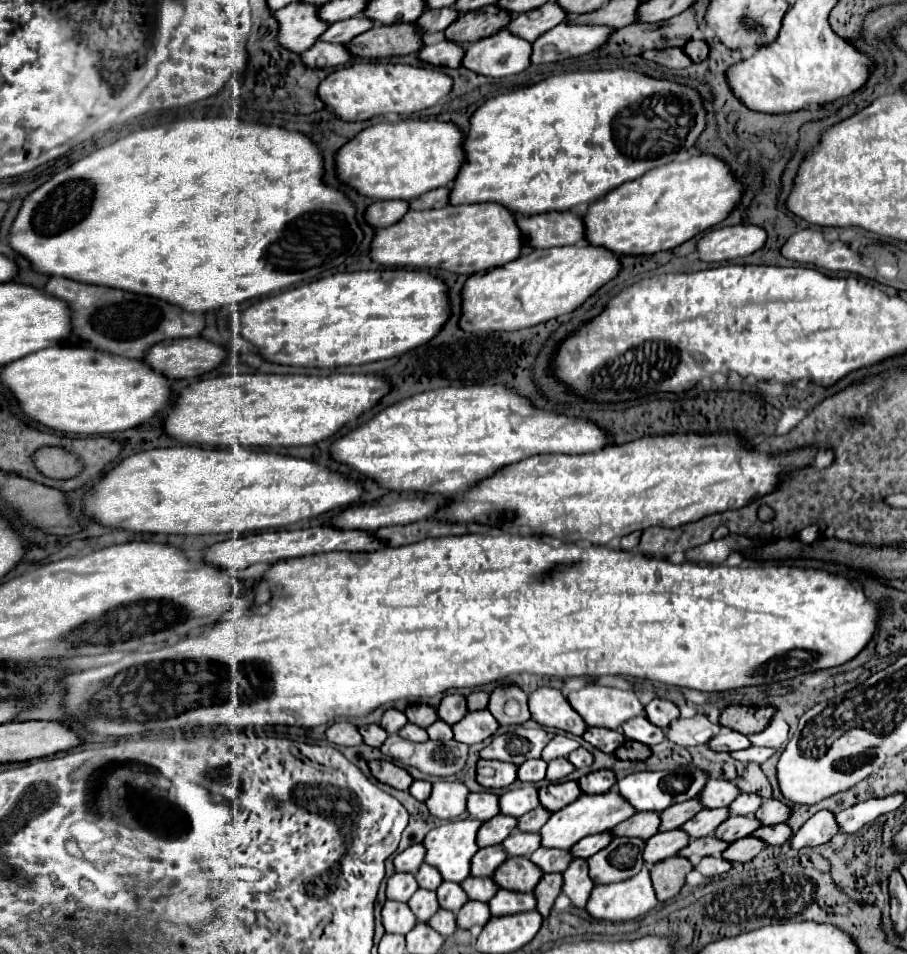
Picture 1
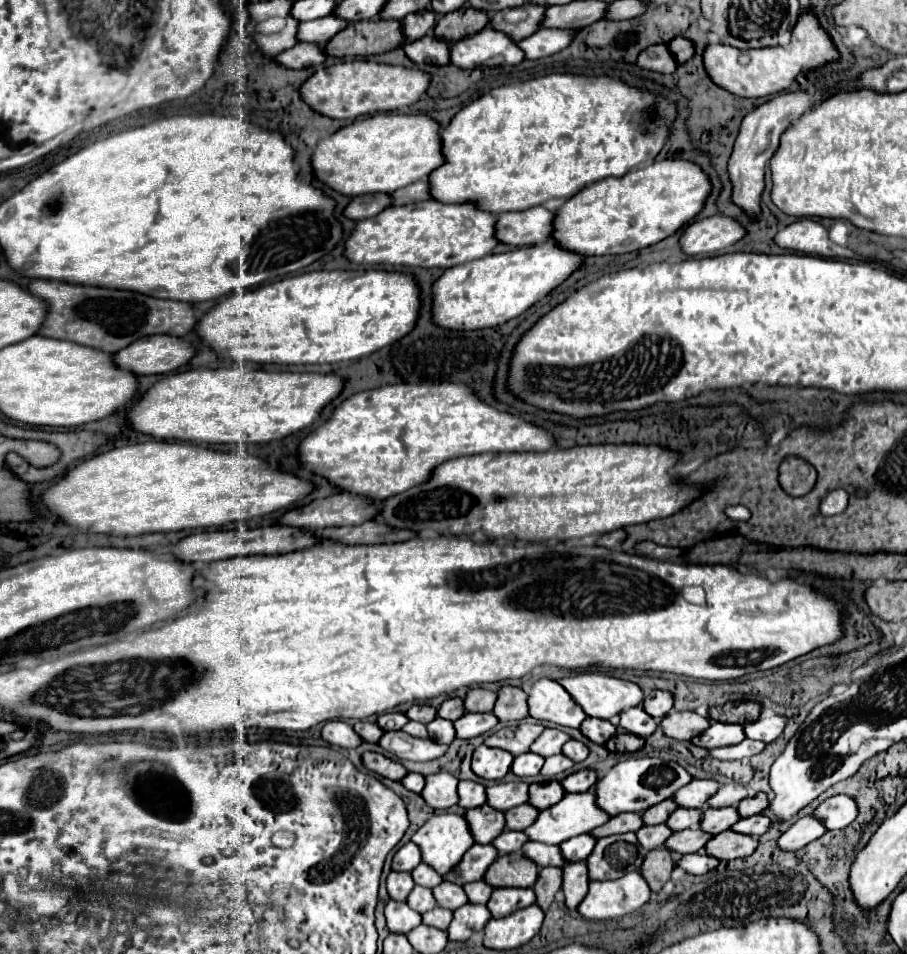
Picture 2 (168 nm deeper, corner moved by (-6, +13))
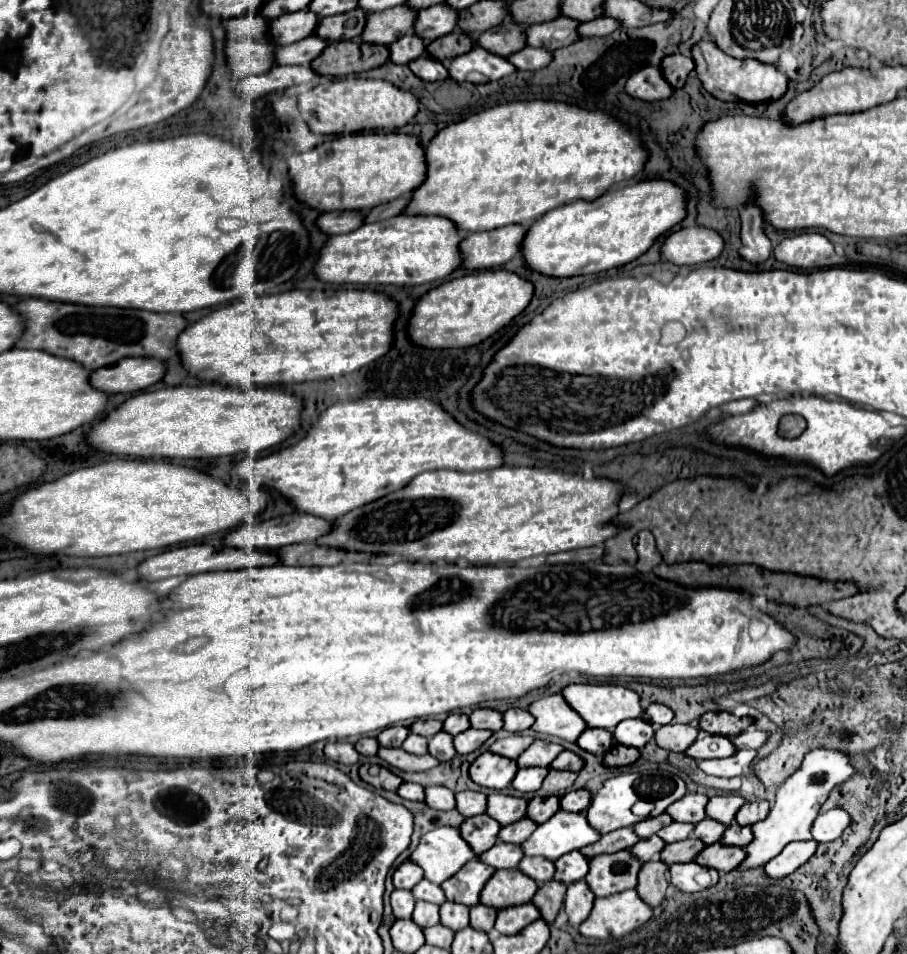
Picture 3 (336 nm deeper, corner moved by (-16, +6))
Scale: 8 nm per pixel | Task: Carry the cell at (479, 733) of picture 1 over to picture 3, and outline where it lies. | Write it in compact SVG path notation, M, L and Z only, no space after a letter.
M470 727L454 737L454 747L460 755L468 755L468 753L480 749L484 745L484 741L490 737L492 737L490 729L472 729Z

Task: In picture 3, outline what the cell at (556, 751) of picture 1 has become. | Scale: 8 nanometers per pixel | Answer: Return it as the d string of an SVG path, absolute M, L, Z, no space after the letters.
M538 739L516 759L516 763L518 763L518 767L534 767L534 765L550 767L552 759L556 759L562 751L564 751L562 745Z

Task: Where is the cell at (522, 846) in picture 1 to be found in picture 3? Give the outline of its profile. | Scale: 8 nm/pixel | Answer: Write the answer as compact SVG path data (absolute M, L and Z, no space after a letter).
M496 843L496 847L492 847L480 855L480 859L484 859L484 863L488 863L496 869L516 869L522 857L524 857L522 847L512 845L512 843Z

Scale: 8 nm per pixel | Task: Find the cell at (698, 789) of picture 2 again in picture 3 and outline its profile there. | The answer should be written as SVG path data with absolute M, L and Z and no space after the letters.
M688 793L688 795L684 795L684 799L678 799L676 803L672 803L672 807L668 807L666 813L672 815L674 821L696 825L706 817L706 805L708 805L706 795Z

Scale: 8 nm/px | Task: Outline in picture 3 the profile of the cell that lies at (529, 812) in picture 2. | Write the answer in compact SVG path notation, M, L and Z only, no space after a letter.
M524 817L524 819L518 819L516 823L512 823L512 825L506 825L506 827L502 827L502 831L500 831L500 841L506 841L506 843L524 843L534 831L536 831L536 823L532 821L532 819L528 819L528 817Z

